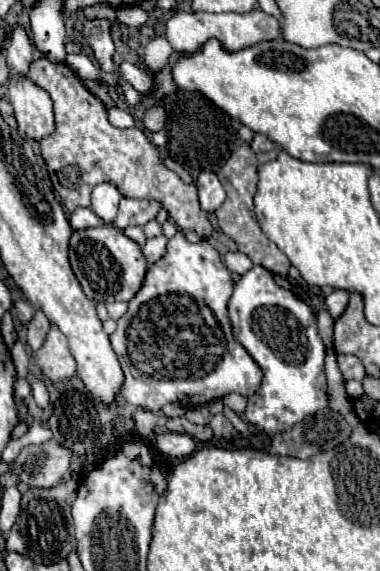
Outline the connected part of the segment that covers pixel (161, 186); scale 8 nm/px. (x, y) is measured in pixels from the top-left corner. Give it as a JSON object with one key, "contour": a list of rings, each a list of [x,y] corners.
{"contour":[[[38,58],[30,64],[28,76],[42,86],[54,102],[54,132],[40,140],[42,158],[48,164],[48,174],[54,190],[60,194],[68,212],[80,206],[90,206],[90,192],[100,182],[114,184],[122,196],[156,200],[170,218],[180,224],[180,228],[194,230],[200,238],[208,240],[212,236],[222,238],[208,220],[208,214],[198,206],[196,186],[184,184],[178,174],[168,170],[158,156],[156,146],[148,136],[138,130],[120,130],[108,122],[108,112],[104,104],[90,94],[68,64],[50,62],[48,58]]]}

